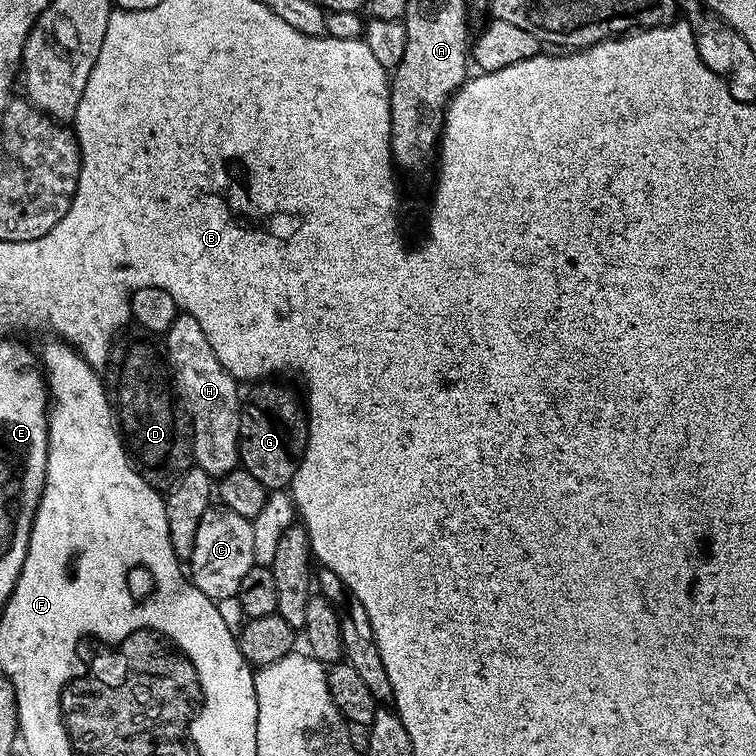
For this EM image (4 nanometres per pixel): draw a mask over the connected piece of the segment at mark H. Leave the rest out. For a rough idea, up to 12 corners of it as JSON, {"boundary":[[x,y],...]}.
{"boundary":[[177,315],[166,363],[195,467],[240,463],[242,392],[198,318]]}

